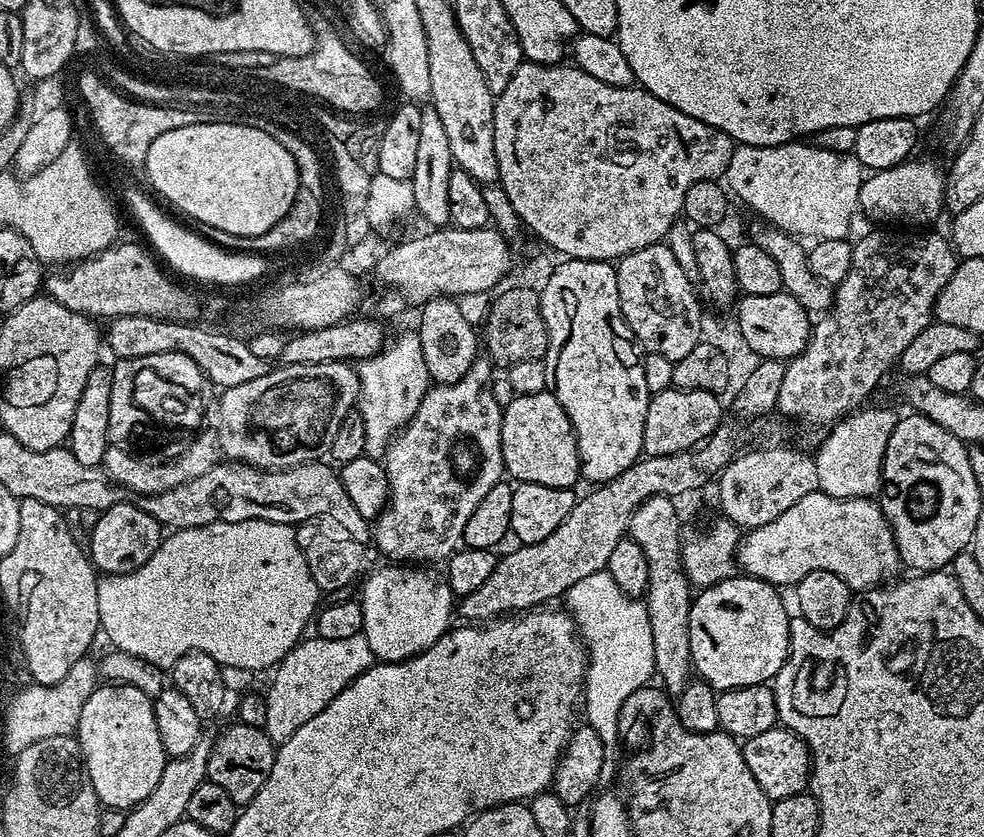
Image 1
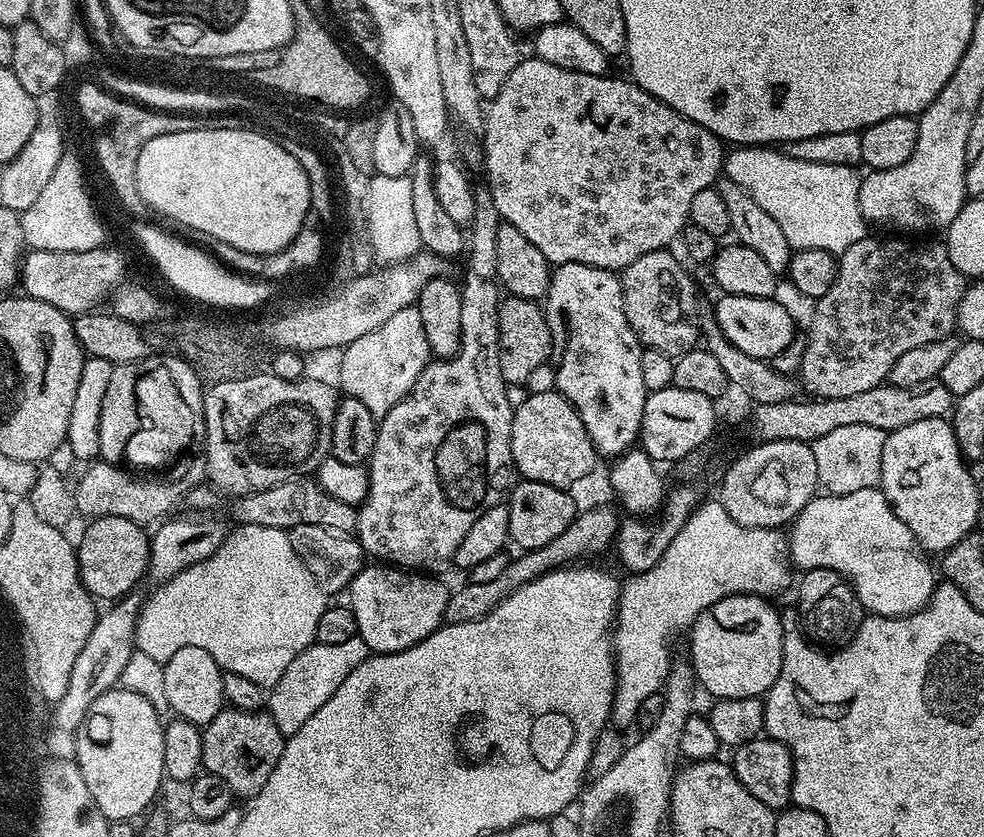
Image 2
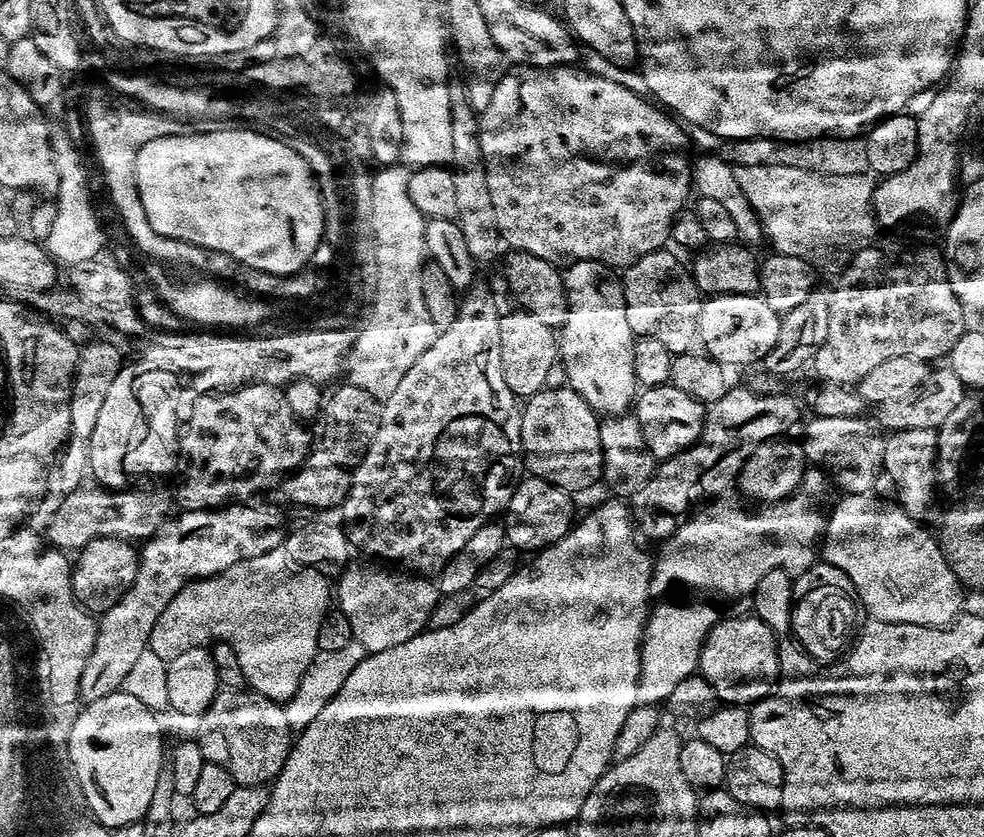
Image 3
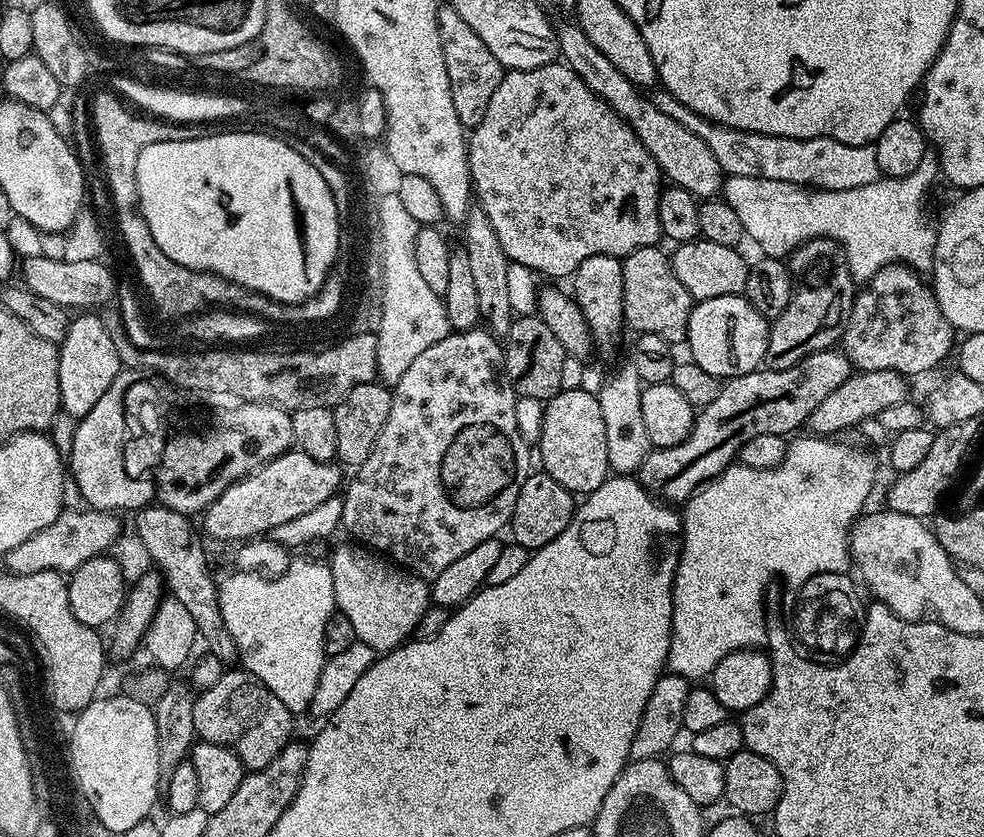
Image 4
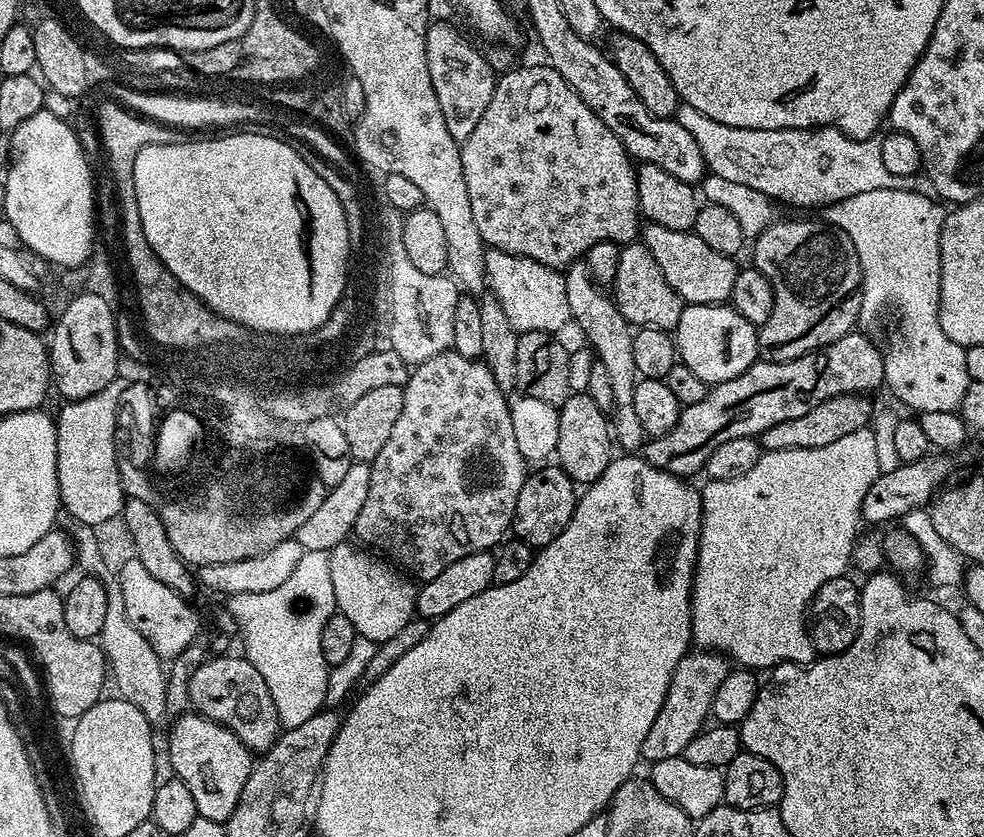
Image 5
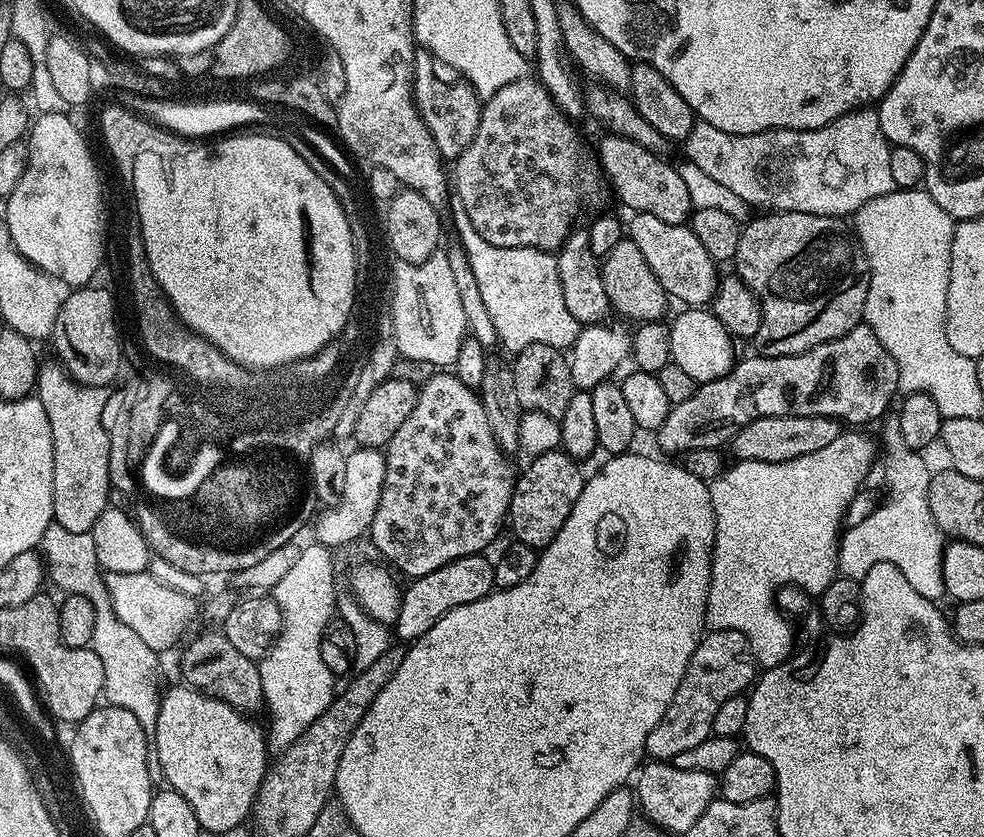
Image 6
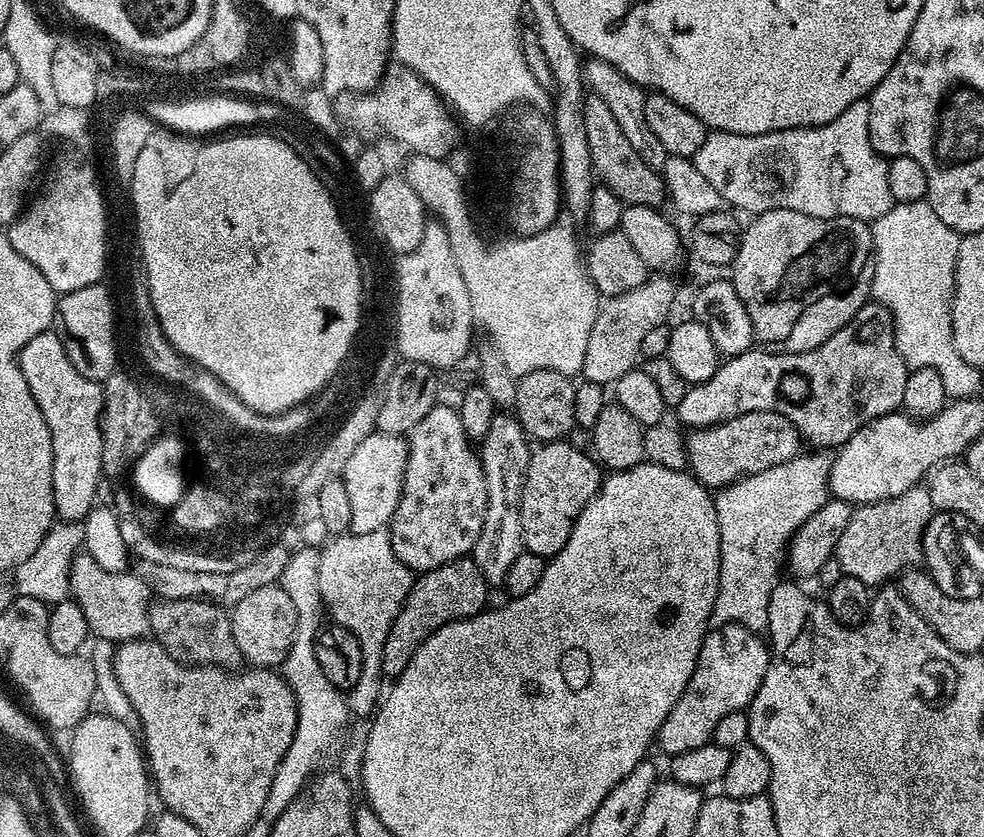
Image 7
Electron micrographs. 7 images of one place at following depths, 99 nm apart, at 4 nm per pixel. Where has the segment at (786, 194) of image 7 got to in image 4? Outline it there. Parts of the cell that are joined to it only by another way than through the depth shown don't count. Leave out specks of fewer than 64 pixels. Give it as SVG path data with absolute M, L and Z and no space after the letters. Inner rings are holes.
M656 90L650 99L662 114L670 114L674 122L682 122L686 130L694 130L710 150L714 150L714 158L724 167L728 176L749 176L750 178L774 178L778 182L802 184L806 188L825 188L826 190L854 190L854 186L866 186L870 182L881 179L875 147L863 144L850 146L838 142L834 138L782 138L757 132L743 132L737 128L727 128L715 124L712 120L702 118L690 110L690 106L682 106L678 98L669 92Z

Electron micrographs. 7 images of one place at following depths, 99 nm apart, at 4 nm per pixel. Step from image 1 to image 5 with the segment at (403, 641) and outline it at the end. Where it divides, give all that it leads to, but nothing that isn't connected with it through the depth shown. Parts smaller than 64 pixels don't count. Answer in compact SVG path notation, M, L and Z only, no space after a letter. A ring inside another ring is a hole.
M352 542L334 546L327 554L337 609L354 622L357 636L381 644L386 638L394 638L394 634L416 616L417 585L387 559L377 558L371 551Z

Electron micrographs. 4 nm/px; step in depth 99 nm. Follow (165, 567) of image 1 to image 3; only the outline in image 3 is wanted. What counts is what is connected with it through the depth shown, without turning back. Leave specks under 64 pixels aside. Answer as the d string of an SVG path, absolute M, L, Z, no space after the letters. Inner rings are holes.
M243 560L240 564L230 566L224 572L219 572L217 576L208 576L204 580L193 580L191 584L186 585L178 595L172 599L170 606L166 606L166 610L162 610L162 618L158 618L158 622L154 622L154 630L148 639L148 647L158 654L159 658L164 661L170 661L178 654L182 654L187 648L198 647L200 645L207 645L209 642L220 641L228 643L231 649L238 656L239 665L242 668L242 674L245 676L245 685L251 691L262 694L271 700L285 701L289 700L294 694L294 690L298 690L298 682L302 678L302 674L306 674L306 670L310 666L312 659L316 657L318 651L318 626L322 626L322 618L330 611L330 604L328 604L328 596L330 600L330 584L328 588L329 577L321 572L309 571L308 577L296 576L293 580L284 580L281 584L264 584L264 580L260 576L256 576L256 571L259 570L261 561L257 560Z

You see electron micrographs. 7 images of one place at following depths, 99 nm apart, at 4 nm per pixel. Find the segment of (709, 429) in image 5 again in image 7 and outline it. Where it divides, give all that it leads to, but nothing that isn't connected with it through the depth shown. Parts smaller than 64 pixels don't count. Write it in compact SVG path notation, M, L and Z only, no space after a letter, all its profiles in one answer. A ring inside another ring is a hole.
M869 302L858 310L858 314L854 314L850 323L838 330L838 334L826 338L822 346L809 352L753 350L727 357L717 367L716 373L706 378L706 382L689 387L686 398L678 402L674 416L685 424L685 429L695 430L721 424L747 412L777 412L800 431L807 443L808 440L812 443L813 449L839 449L859 428L871 420L897 411L902 405L902 393L906 391L910 369L896 349L895 329L890 310L881 304Z

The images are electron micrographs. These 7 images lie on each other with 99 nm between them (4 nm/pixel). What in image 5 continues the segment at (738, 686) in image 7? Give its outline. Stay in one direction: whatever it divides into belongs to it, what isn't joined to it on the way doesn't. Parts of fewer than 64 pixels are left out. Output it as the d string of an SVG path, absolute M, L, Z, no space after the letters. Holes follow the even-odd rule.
M692 650L678 662L670 678L670 690L666 690L666 702L662 702L662 710L658 710L658 718L654 718L654 726L650 726L646 742L642 742L640 754L645 761L684 754L690 741L709 723L714 694L718 694L718 686L726 682L729 671L729 661L719 652Z

